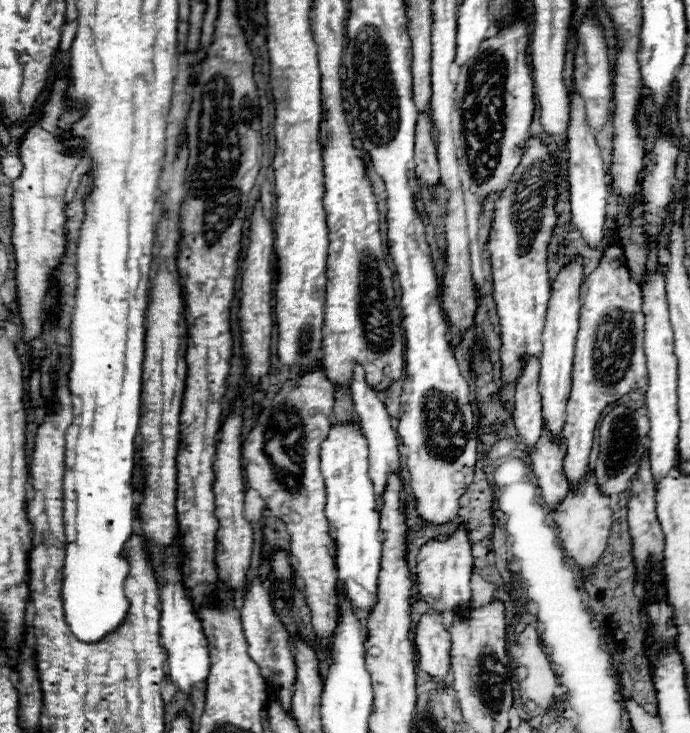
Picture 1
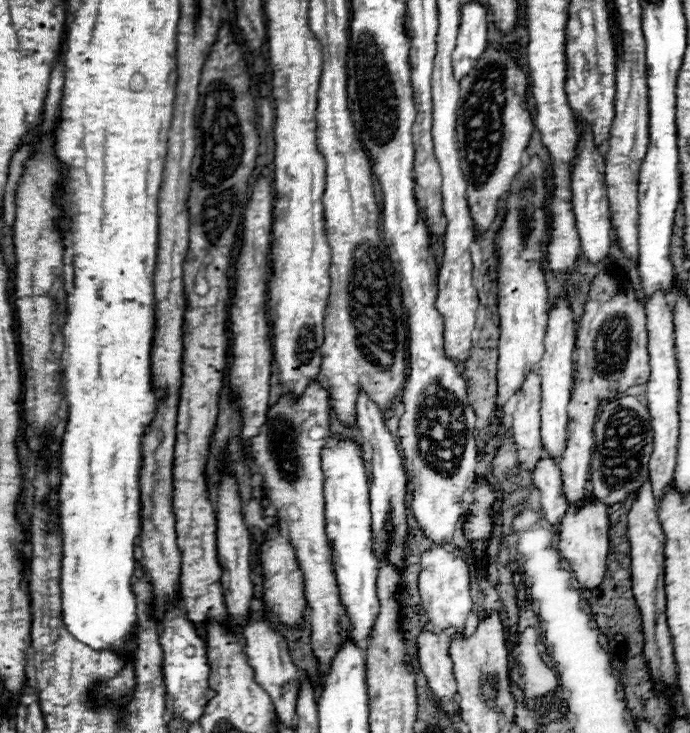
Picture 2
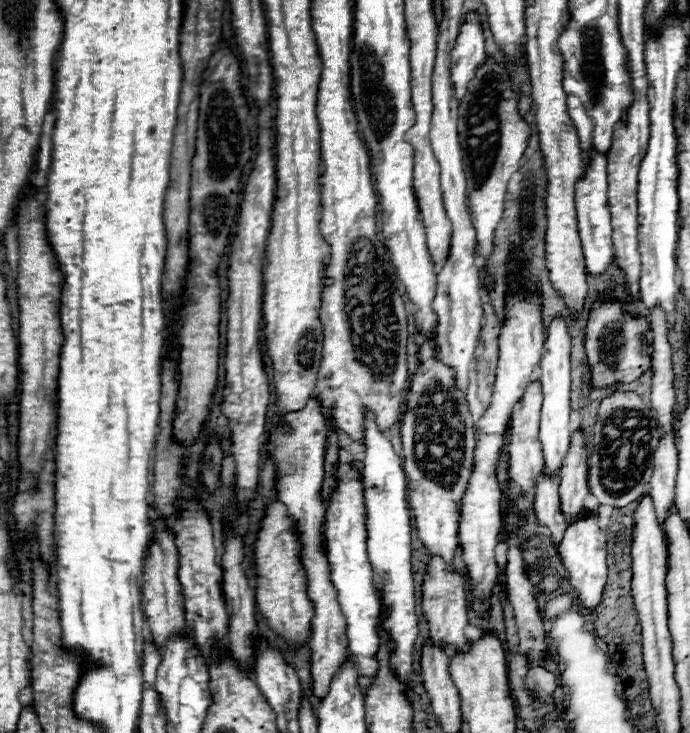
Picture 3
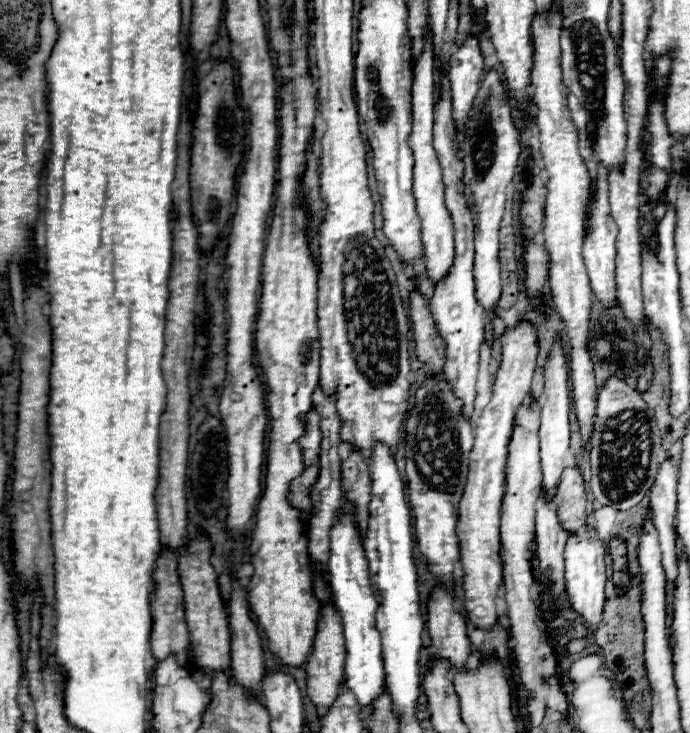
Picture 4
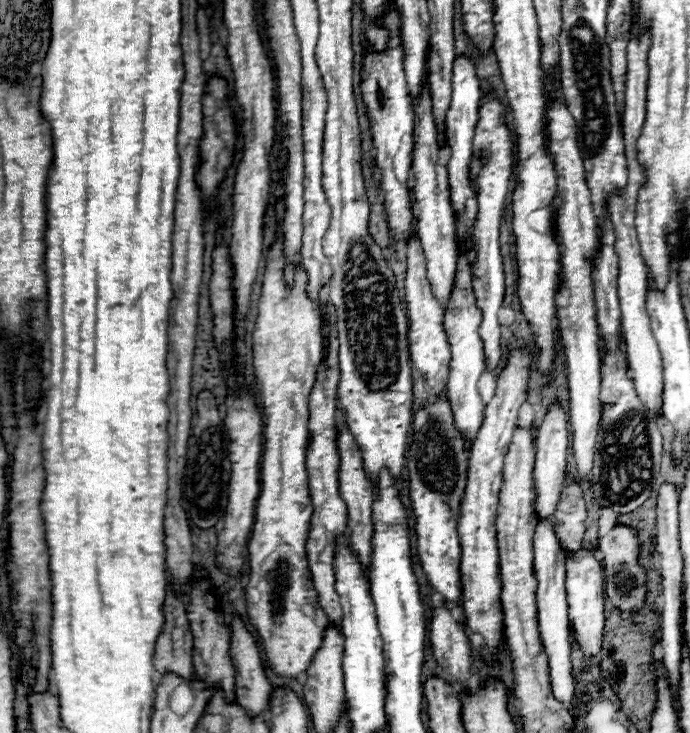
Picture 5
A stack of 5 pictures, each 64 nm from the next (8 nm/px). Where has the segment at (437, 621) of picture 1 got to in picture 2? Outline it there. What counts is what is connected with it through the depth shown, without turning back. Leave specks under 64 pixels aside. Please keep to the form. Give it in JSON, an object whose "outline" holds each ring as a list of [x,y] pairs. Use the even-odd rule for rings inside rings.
{"outline":[[[420,632],[416,638],[418,646],[418,662],[420,670],[428,678],[428,686],[432,688],[434,696],[440,698],[442,710],[448,714],[456,714],[456,682],[452,676],[452,660],[448,654],[450,636],[444,632]]]}

